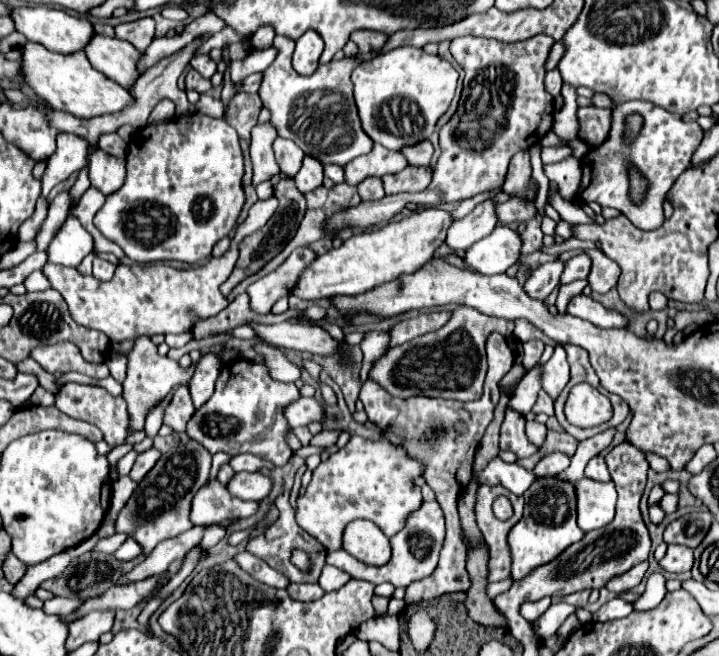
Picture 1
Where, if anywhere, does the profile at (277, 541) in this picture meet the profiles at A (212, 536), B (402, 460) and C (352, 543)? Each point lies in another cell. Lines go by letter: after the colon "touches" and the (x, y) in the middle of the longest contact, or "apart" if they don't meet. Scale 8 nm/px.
A: apart
B: touches (309, 533)
C: apart

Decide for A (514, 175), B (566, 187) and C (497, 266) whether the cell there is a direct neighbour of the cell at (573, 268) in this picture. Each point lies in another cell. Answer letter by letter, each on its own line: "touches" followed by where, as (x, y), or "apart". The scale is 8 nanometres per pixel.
A: apart
B: apart
C: apart

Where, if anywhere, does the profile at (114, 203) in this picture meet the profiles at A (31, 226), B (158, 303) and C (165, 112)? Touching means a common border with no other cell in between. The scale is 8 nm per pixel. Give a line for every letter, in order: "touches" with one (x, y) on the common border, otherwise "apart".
A: apart
B: touches (202, 261)
C: touches (161, 122)

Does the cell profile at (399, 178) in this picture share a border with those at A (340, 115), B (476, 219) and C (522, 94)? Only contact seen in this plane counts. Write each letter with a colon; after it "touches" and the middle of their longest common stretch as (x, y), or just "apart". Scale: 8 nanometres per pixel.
A: apart
B: apart
C: touches (414, 192)

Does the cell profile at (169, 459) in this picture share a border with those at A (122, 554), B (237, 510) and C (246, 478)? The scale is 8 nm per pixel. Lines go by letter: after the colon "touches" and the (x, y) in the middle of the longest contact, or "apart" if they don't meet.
A: touches (137, 543)
B: touches (191, 502)
C: apart

